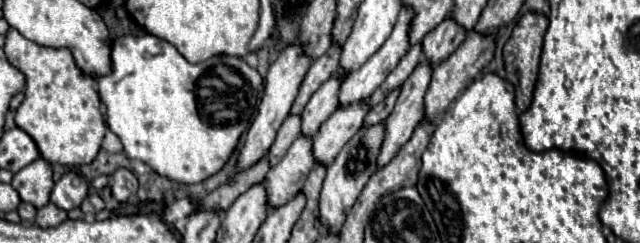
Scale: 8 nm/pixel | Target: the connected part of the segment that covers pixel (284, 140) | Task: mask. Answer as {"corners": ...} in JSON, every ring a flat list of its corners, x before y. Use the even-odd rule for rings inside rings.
{"corners":[[290,114,290,116,282,122,282,126,280,126,280,130,278,130,278,136,276,136,276,140,274,140,274,144,272,144,270,152,268,152,268,158,270,158,270,164,272,164,272,166,276,166,276,164,284,158,284,154,286,154,288,148,290,148,290,144,298,138,298,134,300,134,300,124,302,124,302,118,296,116,296,114]]}

